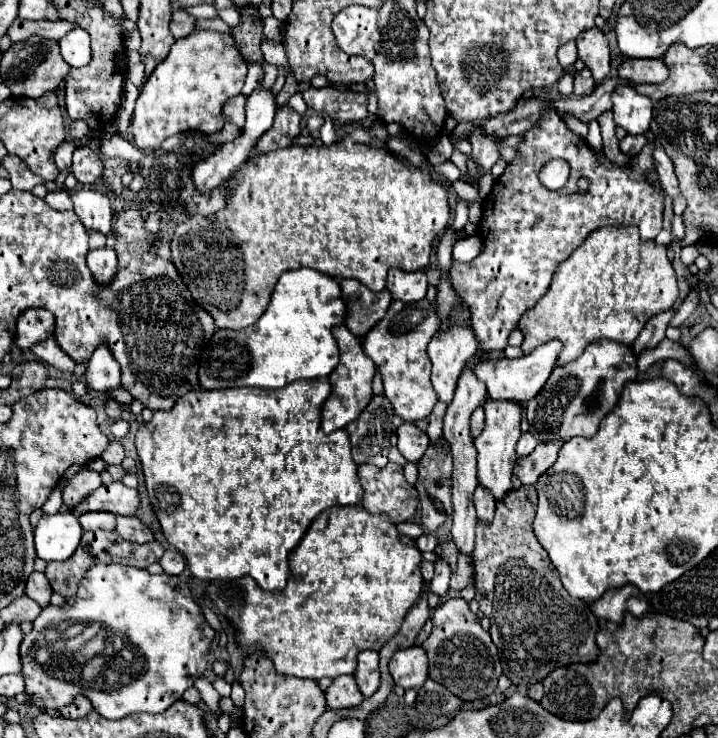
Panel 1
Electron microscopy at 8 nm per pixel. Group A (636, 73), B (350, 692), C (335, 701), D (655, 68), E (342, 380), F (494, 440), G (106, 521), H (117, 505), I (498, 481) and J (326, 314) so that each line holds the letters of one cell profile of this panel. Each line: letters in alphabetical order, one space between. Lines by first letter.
A D
B C
E
F I
G
H
J

